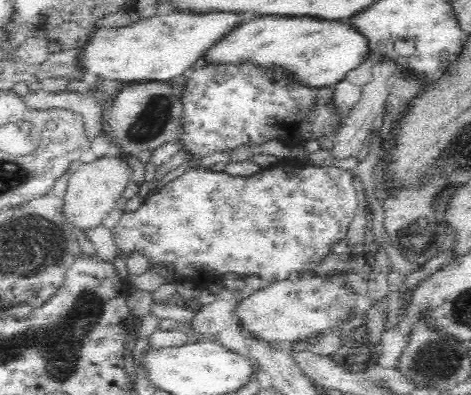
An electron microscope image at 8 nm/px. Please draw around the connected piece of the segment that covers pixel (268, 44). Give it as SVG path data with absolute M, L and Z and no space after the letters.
M257 17L236 24L201 56L203 67L256 67L263 75L283 75L291 85L307 88L333 87L368 56L363 35L349 25L323 19Z

